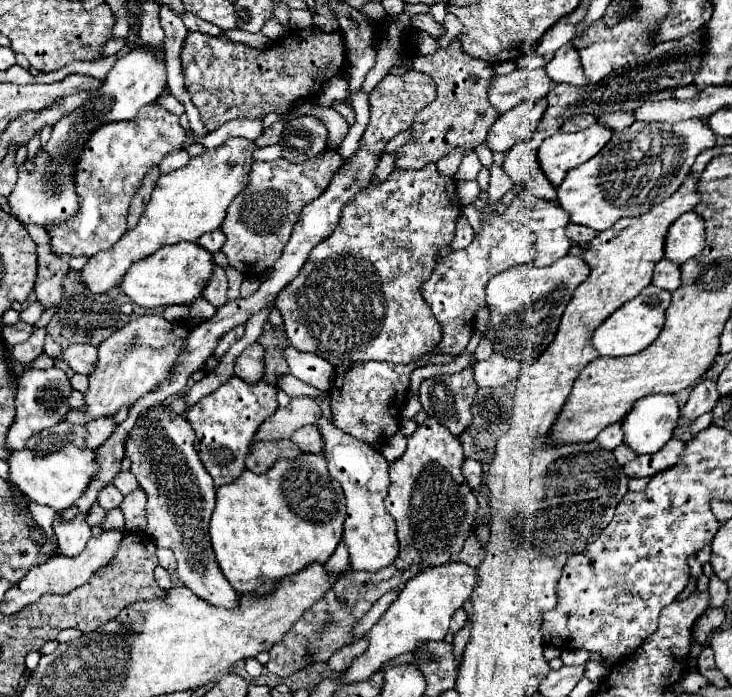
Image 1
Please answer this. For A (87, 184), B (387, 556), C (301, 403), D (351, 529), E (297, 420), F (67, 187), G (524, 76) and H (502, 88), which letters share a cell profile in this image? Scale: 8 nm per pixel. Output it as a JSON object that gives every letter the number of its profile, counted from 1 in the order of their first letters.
{"A":1,"B":2,"C":3,"D":2,"E":3,"F":4,"G":5,"H":5}

